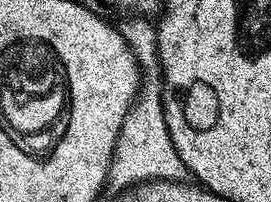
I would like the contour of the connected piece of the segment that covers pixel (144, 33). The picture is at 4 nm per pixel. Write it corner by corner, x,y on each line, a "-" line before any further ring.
131,17
121,23
119,32
138,60
142,82
138,99
128,110
124,126
116,138
110,180
133,186
155,180
185,181
188,176
186,167
180,154
176,154
176,146
172,146
168,122
164,122
162,63
159,60
157,27
145,17

